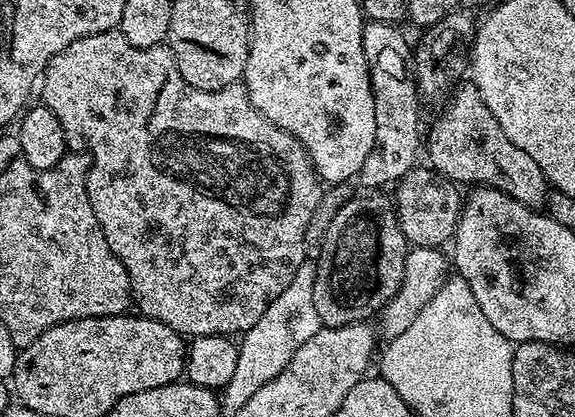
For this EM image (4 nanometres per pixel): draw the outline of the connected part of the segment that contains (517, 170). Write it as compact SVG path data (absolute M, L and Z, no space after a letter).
M458 85L445 104L441 115L434 120L433 127L430 130L428 127L427 130L428 165L454 184L484 183L524 206L544 207L551 189L545 181L545 173L539 168L539 164L535 164L535 160L531 160L531 156L527 156L527 152L523 152L523 148L507 140L507 132L499 128L499 120L491 116L491 108L483 104L483 96L479 96L476 86Z

